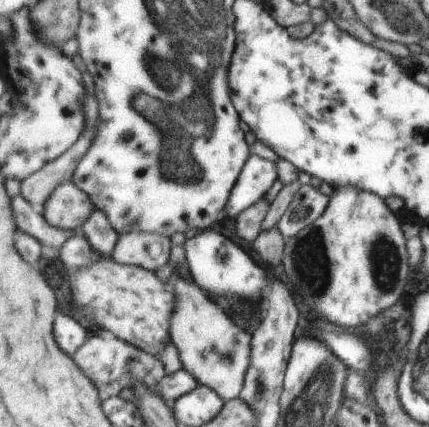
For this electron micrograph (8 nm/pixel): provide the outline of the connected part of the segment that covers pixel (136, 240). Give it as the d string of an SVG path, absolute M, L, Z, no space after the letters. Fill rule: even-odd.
M142 231L119 235L111 256L117 263L155 271L168 264L170 250L168 235Z

